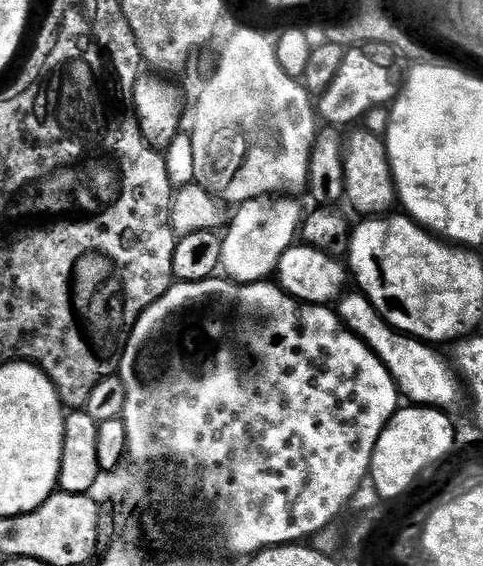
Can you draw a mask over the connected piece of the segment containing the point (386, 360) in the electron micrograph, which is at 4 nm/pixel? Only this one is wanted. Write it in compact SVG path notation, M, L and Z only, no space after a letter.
M359 291L345 292L339 298L338 312L340 320L376 352L378 359L382 359L382 363L396 380L401 394L407 400L408 397L412 400L409 402L420 407L449 407L448 405L455 403L457 374L447 360L444 362L432 350L435 348L431 344L421 341L418 337L409 337L408 334L400 333L397 329L392 328L371 305L368 298Z

